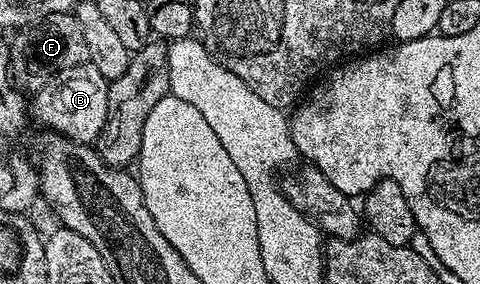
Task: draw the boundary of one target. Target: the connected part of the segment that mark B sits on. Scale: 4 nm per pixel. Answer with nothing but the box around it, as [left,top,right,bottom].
[31,63,108,142]

